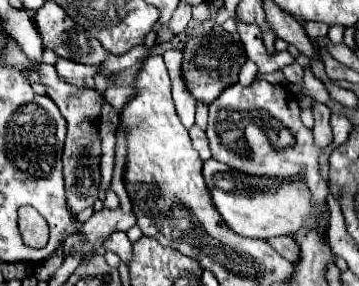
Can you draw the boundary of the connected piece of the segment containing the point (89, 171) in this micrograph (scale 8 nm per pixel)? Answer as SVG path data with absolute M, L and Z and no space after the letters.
M43 64L39 72L47 86L47 96L57 104L63 118L67 120L67 140L65 140L65 150L63 150L63 176L65 176L65 190L67 190L67 206L73 214L79 214L87 206L93 206L93 202L97 200L97 190L101 182L101 174L99 174L101 136L97 130L101 98L93 88L79 88L61 80L55 72L55 66Z

